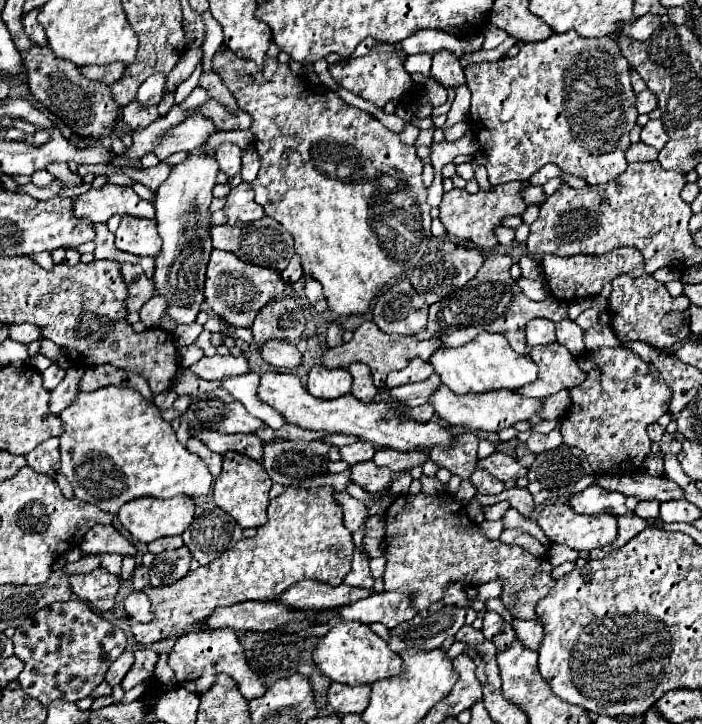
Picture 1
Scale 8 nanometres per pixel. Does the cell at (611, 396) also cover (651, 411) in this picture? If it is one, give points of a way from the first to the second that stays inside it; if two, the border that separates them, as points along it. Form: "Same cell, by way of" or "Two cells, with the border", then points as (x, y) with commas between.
Same cell, by way of (631, 403)

